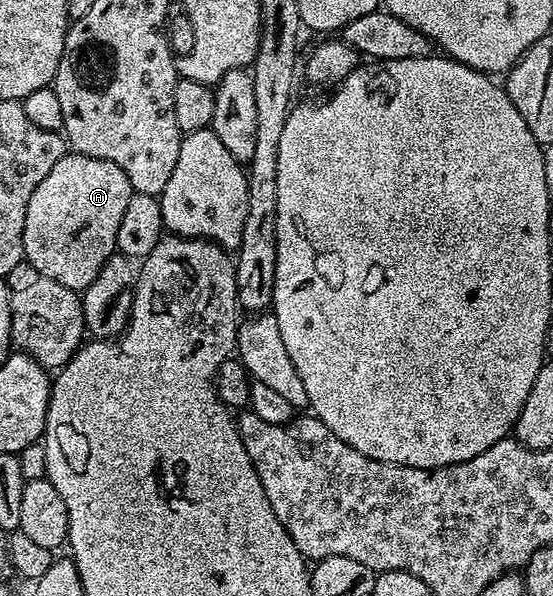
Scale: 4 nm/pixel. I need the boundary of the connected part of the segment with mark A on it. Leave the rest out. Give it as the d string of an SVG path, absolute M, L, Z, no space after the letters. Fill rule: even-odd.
M66 152L55 167L35 187L31 194L31 203L27 203L27 215L23 223L24 260L37 273L47 279L55 279L55 283L63 283L63 287L74 291L83 291L99 275L103 263L112 253L117 252L117 236L119 235L119 222L123 219L123 211L127 202L133 198L133 188L115 163L107 163L107 159L95 159L82 153Z

